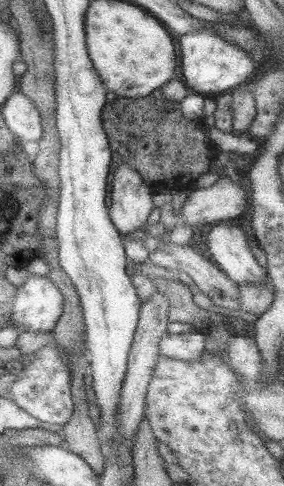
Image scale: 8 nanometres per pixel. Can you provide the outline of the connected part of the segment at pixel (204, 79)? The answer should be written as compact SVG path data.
M209 27L181 35L180 51L182 51L182 75L187 89L193 93L202 95L219 93L244 85L256 69L256 62L247 51L240 49L231 41L226 41Z

